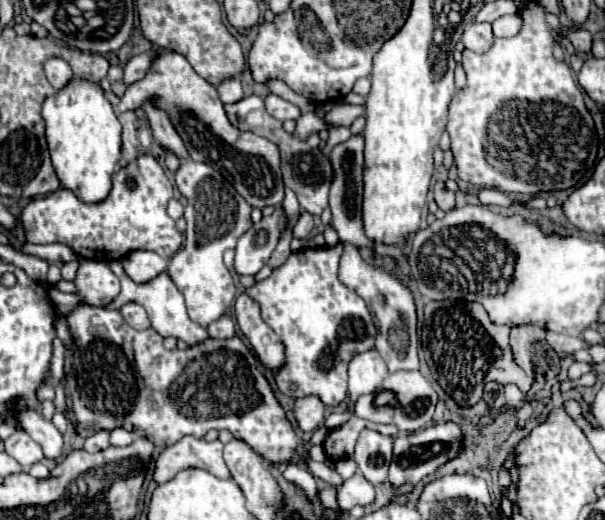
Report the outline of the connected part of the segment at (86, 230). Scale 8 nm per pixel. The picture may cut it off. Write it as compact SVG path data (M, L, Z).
M142 155L134 163L126 165L114 175L114 187L110 195L96 205L86 205L82 201L76 201L74 193L68 189L58 189L46 197L36 197L32 199L24 211L22 211L22 225L26 231L28 243L64 243L68 245L76 255L84 259L94 259L94 261L114 261L126 257L126 253L136 251L136 249L150 249L156 251L158 255L170 259L180 247L184 235L176 229L174 221L166 215L166 205L172 199L172 183L168 181L164 169L156 163L154 157Z

